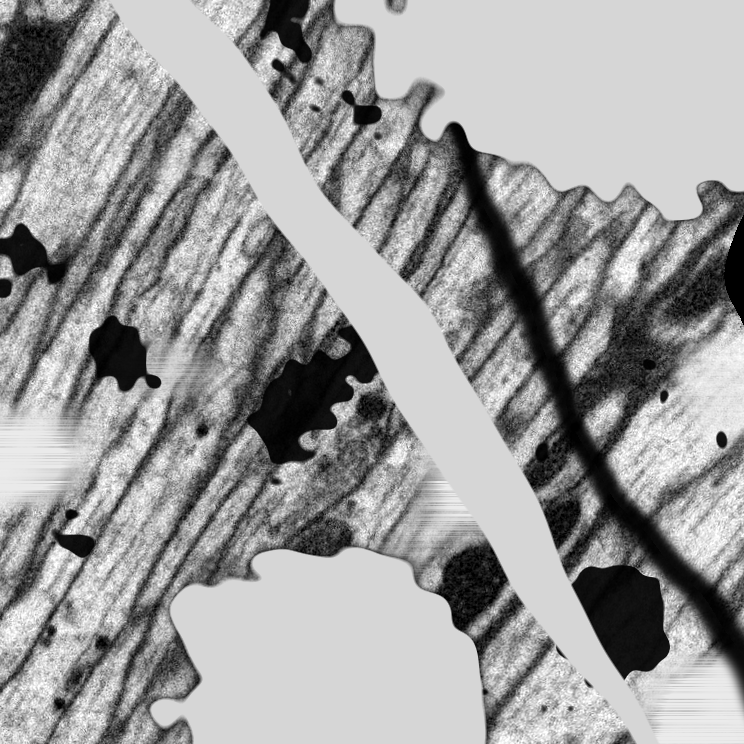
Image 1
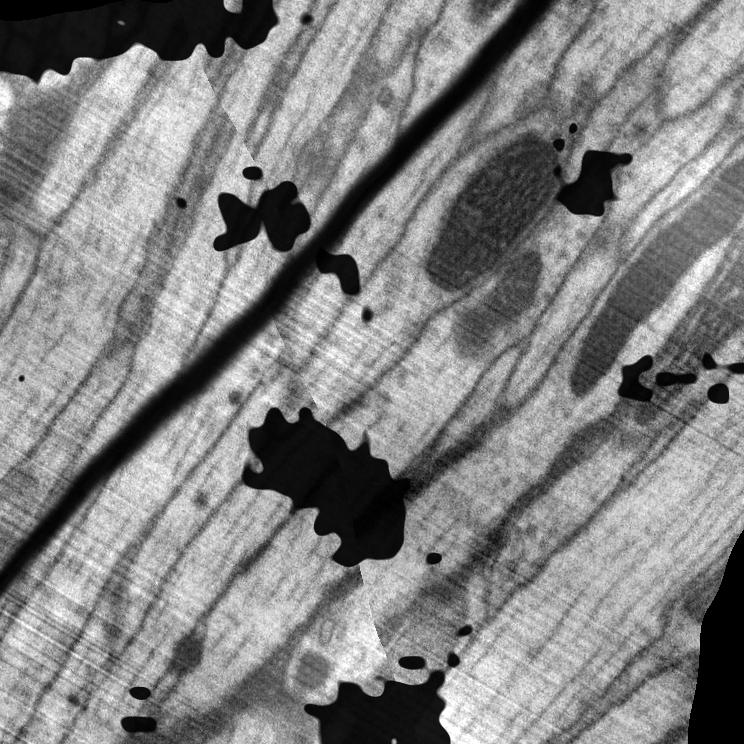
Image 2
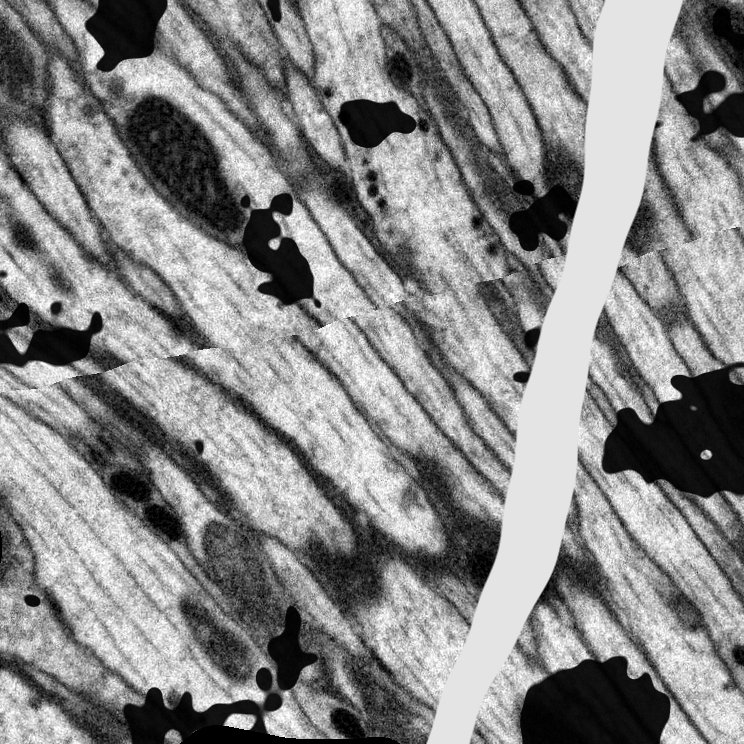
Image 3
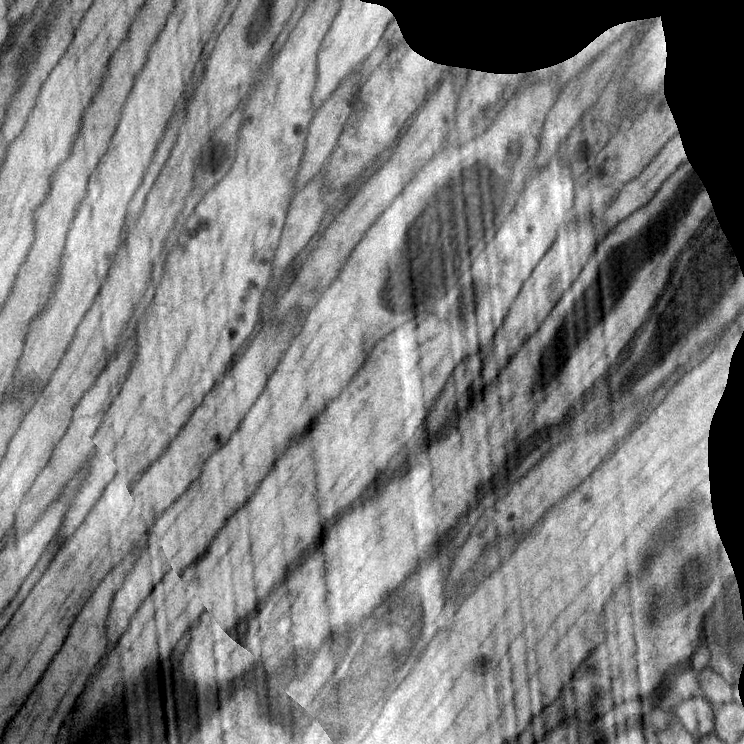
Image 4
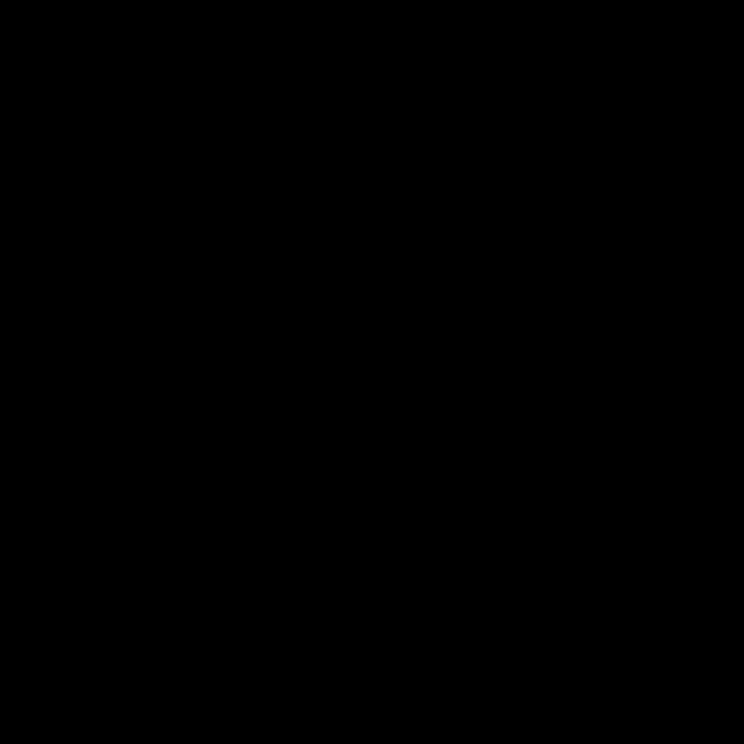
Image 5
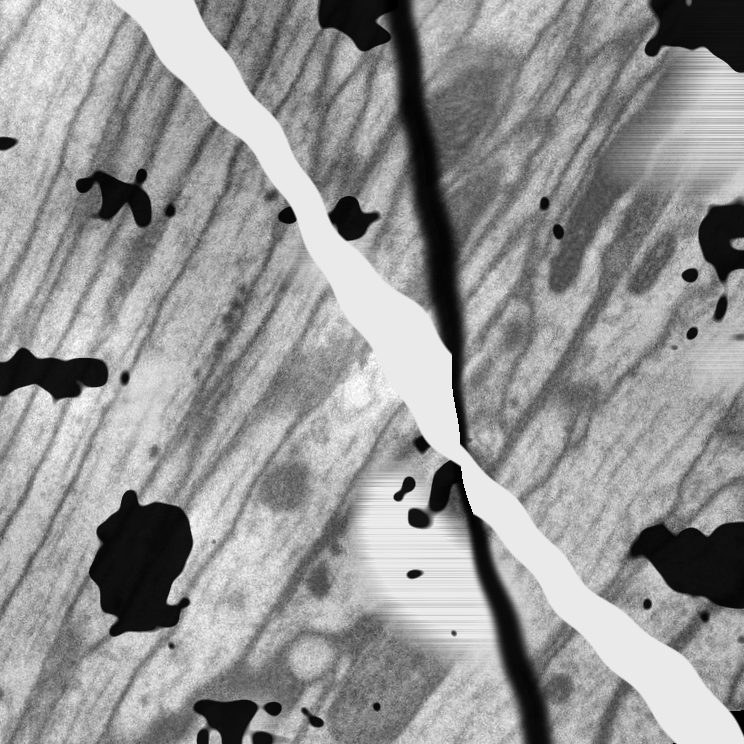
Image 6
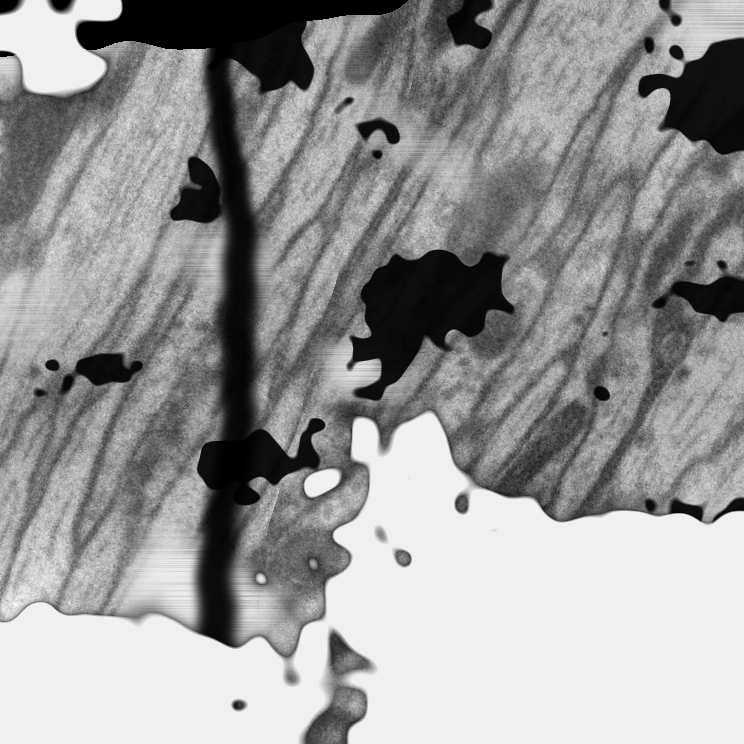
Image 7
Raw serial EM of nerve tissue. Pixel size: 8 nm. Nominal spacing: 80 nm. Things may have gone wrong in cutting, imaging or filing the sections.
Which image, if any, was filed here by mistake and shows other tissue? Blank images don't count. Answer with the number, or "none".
none

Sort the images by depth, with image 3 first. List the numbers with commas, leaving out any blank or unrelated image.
3, 4, 2, 6, 7, 1

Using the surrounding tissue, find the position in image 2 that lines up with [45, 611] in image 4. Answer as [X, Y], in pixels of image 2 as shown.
[69, 573]

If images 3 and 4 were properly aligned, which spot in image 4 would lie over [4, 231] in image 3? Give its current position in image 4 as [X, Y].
[613, 296]

